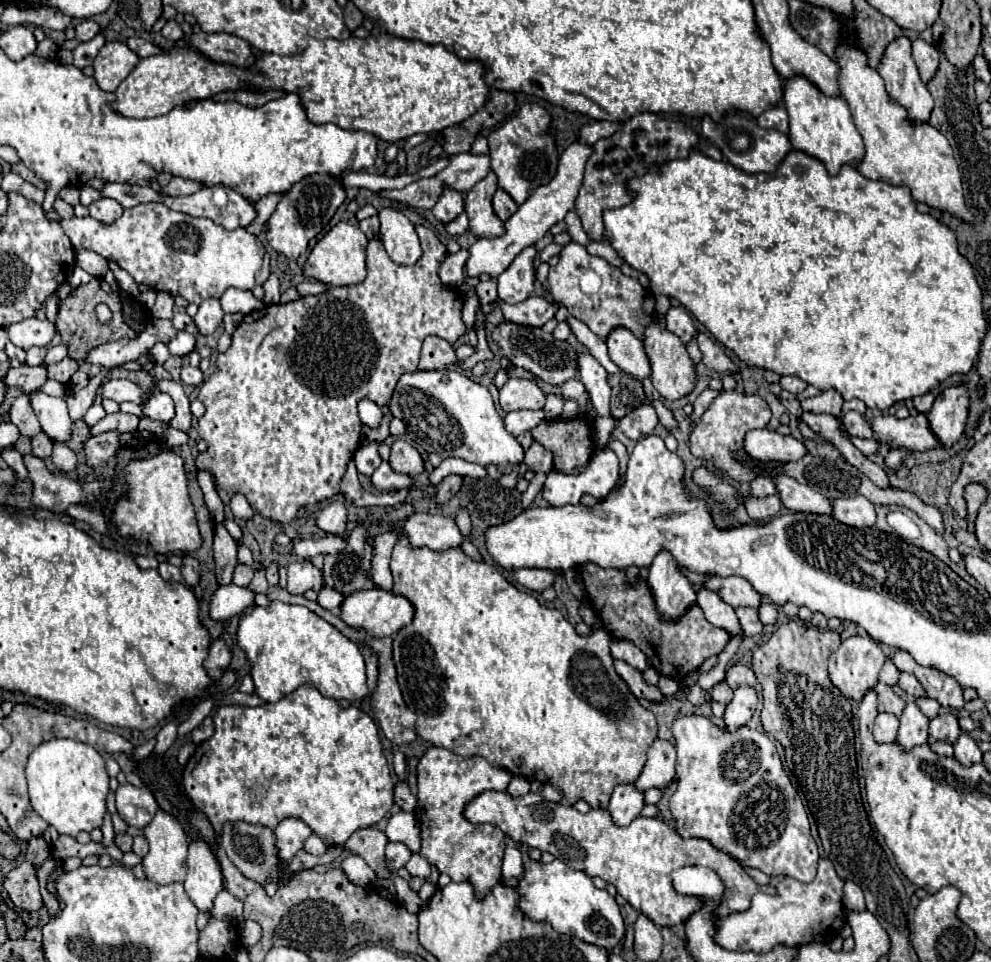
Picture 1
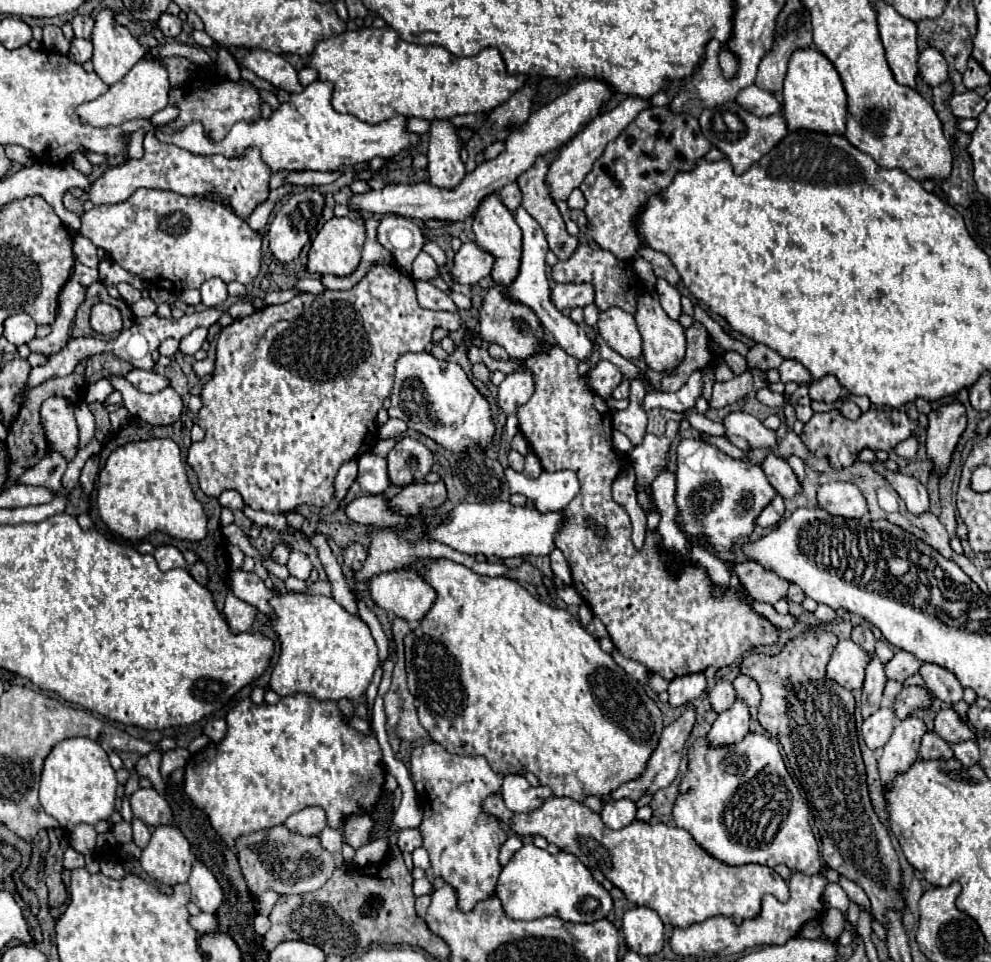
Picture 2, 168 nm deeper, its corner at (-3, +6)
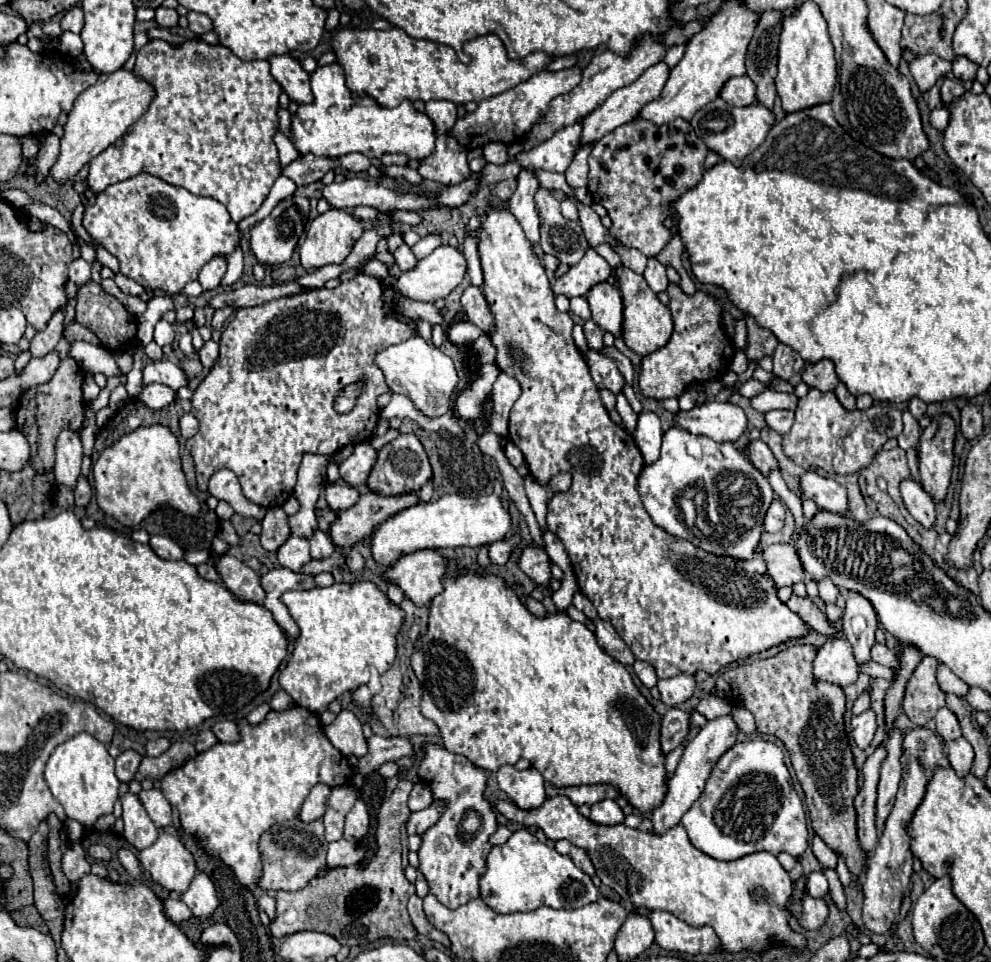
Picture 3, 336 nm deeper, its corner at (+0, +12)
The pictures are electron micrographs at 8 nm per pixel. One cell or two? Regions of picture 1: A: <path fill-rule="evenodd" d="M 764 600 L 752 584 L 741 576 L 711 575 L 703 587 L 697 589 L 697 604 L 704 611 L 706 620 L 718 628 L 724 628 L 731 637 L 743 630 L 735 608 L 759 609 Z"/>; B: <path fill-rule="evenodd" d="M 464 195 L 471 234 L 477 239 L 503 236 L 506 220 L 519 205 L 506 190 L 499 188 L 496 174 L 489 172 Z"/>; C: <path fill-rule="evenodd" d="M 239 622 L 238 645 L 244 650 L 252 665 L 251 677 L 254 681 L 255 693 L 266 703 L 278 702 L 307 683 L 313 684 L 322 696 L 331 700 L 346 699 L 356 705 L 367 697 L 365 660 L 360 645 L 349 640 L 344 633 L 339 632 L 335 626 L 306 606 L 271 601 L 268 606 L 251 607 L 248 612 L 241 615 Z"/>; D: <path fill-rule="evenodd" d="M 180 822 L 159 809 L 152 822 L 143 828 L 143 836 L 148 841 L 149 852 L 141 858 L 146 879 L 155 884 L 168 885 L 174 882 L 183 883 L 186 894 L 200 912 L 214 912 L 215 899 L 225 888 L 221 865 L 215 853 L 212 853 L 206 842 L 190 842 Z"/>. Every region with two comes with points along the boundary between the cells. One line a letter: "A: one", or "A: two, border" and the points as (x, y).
A: two, border (703, 587), (713, 589), (734, 608)
B: two, border (498, 186), (492, 197), (492, 207), (493, 211), (504, 222)
C: one
D: two, border (190, 842), (186, 855), (186, 874), (183, 882)

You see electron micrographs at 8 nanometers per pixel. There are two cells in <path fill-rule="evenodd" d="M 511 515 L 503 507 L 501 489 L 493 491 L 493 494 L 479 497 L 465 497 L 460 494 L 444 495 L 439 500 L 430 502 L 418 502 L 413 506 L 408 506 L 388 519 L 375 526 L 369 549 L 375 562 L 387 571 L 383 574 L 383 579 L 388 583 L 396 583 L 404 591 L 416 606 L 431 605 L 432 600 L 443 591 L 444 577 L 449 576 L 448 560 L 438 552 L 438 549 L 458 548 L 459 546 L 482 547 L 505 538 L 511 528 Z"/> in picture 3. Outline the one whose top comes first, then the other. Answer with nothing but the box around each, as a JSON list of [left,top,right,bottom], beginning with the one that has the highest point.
[[369,489,511,567],[382,549,449,606]]

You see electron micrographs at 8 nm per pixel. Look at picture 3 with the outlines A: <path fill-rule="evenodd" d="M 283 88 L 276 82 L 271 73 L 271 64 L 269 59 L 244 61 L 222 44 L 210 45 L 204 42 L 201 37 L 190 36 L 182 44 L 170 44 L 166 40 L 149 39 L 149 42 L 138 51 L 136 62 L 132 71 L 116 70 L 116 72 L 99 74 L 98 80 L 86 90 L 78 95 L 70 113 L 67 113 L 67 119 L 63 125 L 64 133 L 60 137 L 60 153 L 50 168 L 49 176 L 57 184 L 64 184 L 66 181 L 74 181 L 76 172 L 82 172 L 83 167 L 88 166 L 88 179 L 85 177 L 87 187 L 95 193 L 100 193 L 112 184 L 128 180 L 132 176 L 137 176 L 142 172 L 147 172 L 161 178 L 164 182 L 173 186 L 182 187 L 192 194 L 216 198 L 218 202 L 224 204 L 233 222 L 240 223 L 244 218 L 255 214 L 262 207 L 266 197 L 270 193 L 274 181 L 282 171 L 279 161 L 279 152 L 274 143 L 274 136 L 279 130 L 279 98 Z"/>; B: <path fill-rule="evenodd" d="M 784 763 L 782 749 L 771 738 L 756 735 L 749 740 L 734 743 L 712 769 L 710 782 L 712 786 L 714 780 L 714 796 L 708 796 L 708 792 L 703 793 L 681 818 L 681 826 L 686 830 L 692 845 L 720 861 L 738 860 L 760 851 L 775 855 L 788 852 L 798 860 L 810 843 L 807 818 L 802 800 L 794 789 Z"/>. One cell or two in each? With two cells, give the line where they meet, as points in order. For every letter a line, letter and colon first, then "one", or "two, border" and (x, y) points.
A: two, border (130, 71), (141, 77), (151, 87), (154, 95), (147, 110), (88, 165)
B: one

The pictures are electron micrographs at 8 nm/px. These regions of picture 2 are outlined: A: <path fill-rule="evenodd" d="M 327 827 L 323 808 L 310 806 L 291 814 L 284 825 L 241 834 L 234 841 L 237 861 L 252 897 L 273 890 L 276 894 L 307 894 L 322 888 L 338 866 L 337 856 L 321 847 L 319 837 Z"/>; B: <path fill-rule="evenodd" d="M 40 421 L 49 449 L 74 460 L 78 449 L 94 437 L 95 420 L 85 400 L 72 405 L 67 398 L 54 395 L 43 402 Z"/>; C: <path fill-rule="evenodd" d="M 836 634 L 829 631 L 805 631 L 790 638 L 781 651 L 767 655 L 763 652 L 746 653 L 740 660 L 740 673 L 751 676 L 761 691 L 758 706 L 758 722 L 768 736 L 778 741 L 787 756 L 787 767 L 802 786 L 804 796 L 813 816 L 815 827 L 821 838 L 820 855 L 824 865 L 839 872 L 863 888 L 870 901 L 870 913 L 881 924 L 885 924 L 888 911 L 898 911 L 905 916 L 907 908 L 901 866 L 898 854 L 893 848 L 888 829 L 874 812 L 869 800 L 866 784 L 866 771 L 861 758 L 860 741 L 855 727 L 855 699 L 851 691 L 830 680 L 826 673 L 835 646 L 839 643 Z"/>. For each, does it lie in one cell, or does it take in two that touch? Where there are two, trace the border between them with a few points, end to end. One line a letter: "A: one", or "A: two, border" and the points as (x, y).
A: two, border (284, 825), (293, 833), (317, 836)
B: two, border (74, 405), (73, 414), (77, 426), (77, 445), (79, 447)
C: one

